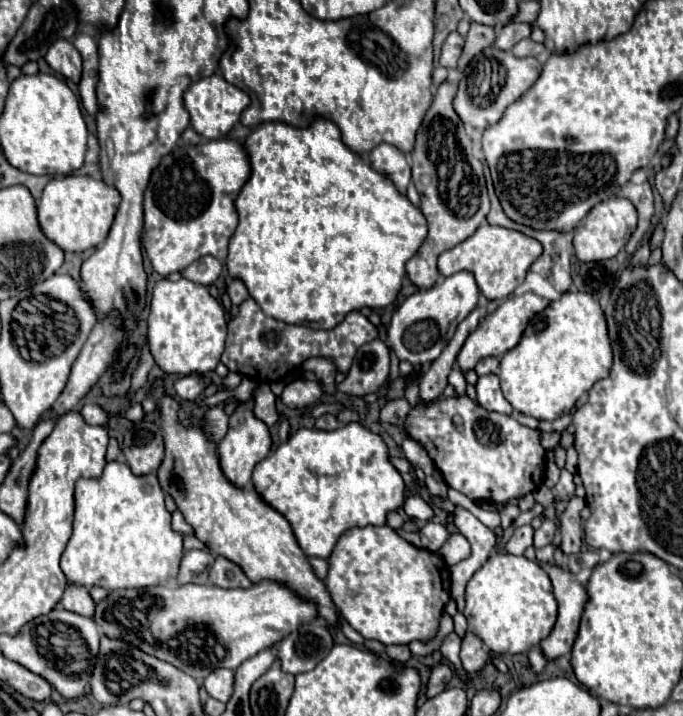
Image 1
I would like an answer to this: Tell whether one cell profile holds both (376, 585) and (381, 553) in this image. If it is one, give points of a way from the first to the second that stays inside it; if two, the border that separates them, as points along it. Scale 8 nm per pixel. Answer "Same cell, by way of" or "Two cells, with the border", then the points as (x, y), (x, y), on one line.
Same cell, by way of (371, 562)

